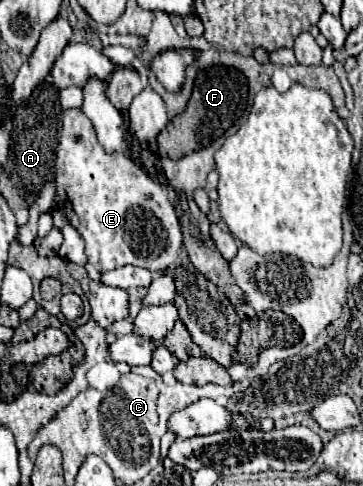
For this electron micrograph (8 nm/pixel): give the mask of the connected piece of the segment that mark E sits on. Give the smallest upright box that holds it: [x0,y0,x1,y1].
[56,109,182,271]

